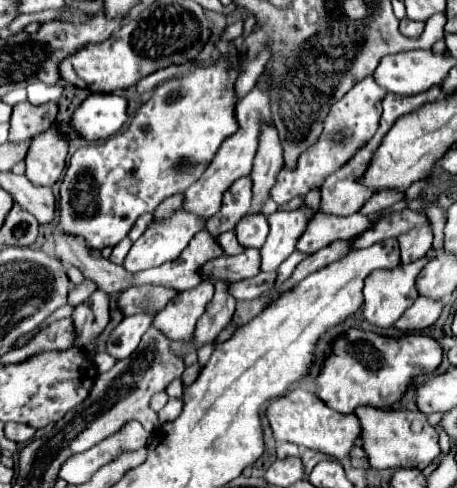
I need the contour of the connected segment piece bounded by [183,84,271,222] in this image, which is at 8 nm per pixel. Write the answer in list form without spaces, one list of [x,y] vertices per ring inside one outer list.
[[[255,84],[255,88],[237,102],[235,114],[237,114],[239,130],[233,136],[229,136],[229,140],[225,140],[221,144],[217,156],[213,158],[213,162],[209,164],[209,168],[205,170],[201,180],[197,180],[197,184],[193,184],[193,188],[189,188],[185,192],[185,200],[183,200],[185,212],[197,212],[197,216],[205,216],[205,222],[219,212],[221,196],[225,194],[225,190],[229,190],[229,184],[233,184],[241,176],[249,176],[249,172],[253,168],[255,154],[257,154],[257,144],[259,144],[259,136],[261,136],[261,124],[269,124],[271,122],[269,96],[265,96],[265,92],[261,92],[261,88],[257,88],[257,84]]]

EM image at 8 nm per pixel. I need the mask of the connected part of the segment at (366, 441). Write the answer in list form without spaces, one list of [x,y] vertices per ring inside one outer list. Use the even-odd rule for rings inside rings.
[[[357,408],[361,424],[361,448],[365,450],[371,468],[419,468],[425,470],[433,458],[441,454],[437,430],[427,422],[423,412],[403,408]]]

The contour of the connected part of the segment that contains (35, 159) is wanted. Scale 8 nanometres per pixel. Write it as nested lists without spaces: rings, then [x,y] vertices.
[[[55,126],[43,134],[37,134],[31,140],[29,152],[25,156],[29,180],[33,180],[33,184],[37,186],[53,188],[53,184],[65,170],[65,158],[67,158],[67,142],[61,138]]]

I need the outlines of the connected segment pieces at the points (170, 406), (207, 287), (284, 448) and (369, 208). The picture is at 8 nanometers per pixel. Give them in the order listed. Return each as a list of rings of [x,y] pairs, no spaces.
[[[170,398],[167,404],[158,412],[161,424],[175,420],[183,408],[183,398]]]
[[[203,282],[197,288],[179,292],[157,316],[153,326],[161,332],[165,332],[167,338],[183,342],[183,358],[185,364],[193,364],[197,360],[195,348],[191,346],[193,342],[193,332],[195,324],[201,318],[201,312],[205,312],[209,300],[213,298],[213,284]]]
[[[277,442],[277,458],[285,458],[285,456],[301,456],[299,446],[289,442]]]
[[[383,190],[377,192],[377,194],[373,194],[373,196],[365,202],[365,206],[361,208],[361,212],[363,212],[363,214],[371,214],[371,212],[375,212],[375,210],[383,210],[383,208],[387,208],[387,206],[393,206],[396,202],[405,200],[405,198],[407,198],[405,193]]]

